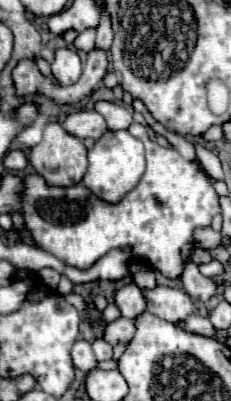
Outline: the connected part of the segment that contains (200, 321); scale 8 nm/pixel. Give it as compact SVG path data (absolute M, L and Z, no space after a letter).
M192 315L185 320L185 331L214 338L214 327L208 318Z

